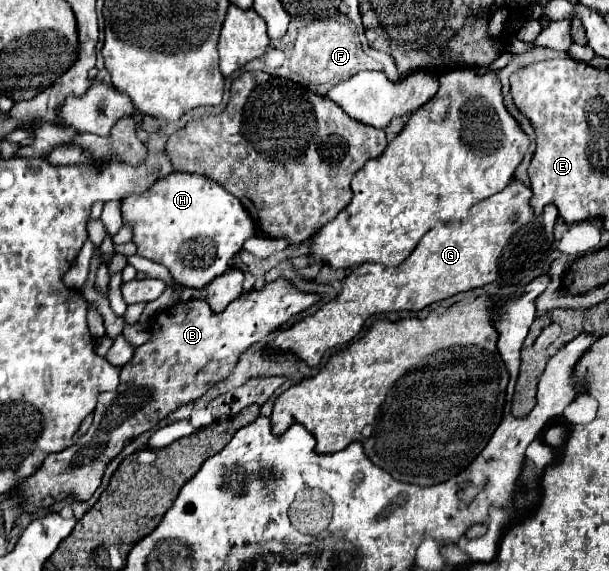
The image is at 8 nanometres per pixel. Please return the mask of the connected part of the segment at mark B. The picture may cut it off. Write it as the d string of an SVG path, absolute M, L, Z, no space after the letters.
M287 278L273 280L261 290L243 292L223 312L213 312L205 300L177 302L153 316L149 322L151 338L135 348L135 356L121 368L121 384L113 392L99 396L93 412L95 420L87 434L65 452L45 458L45 464L25 484L19 494L27 510L51 506L55 500L75 496L87 500L101 484L101 476L111 458L139 434L151 430L179 406L205 396L213 386L225 380L237 366L241 354L257 342L267 340L291 316L319 302L313 292L301 292Z

